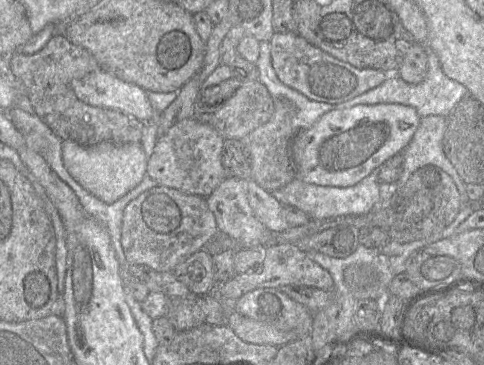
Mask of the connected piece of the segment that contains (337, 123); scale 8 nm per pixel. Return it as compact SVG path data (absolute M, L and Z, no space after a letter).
M360 104L329 111L312 127L299 130L292 141L296 178L319 186L353 186L387 159L403 152L419 123L415 108L402 104Z

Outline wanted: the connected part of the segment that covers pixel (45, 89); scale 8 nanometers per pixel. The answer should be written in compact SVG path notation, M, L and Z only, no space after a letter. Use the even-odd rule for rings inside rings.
M54 34L47 44L32 55L13 52L8 56L11 74L26 93L35 114L61 139L84 146L103 141L118 144L140 143L147 123L118 110L89 105L79 100L71 83L99 69L95 58L86 49L73 44L66 35Z

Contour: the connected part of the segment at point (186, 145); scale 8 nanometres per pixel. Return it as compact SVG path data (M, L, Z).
M193 116L183 119L161 134L147 159L147 174L159 186L207 198L227 177L221 162L225 139L211 123L202 123Z

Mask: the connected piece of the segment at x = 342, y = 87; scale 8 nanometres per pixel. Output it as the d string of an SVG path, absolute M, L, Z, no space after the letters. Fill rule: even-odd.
M274 32L269 45L272 66L279 80L314 101L331 104L346 102L388 79L388 73L382 70L359 69L331 56L297 32Z

